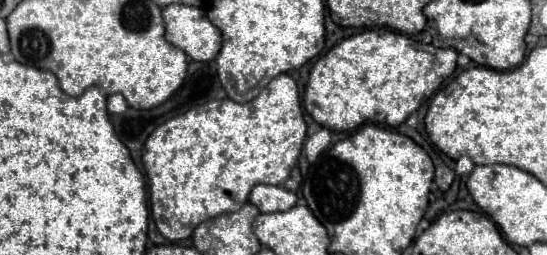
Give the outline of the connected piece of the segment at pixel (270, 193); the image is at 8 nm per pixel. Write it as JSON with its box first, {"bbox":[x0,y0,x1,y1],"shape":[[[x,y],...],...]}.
{"bbox":[250,185,296,213],"shape":[[[256,185],[250,193],[250,203],[256,205],[262,213],[288,211],[296,205],[296,193],[280,187],[280,185]]]}

